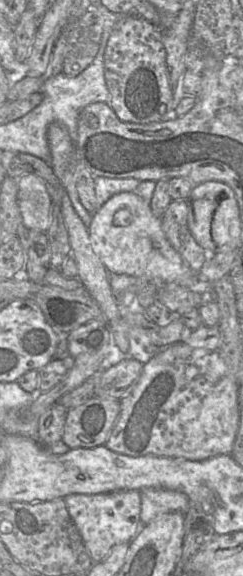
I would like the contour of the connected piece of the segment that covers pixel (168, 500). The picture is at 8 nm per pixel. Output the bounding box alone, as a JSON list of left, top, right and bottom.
[140,487,190,527]

